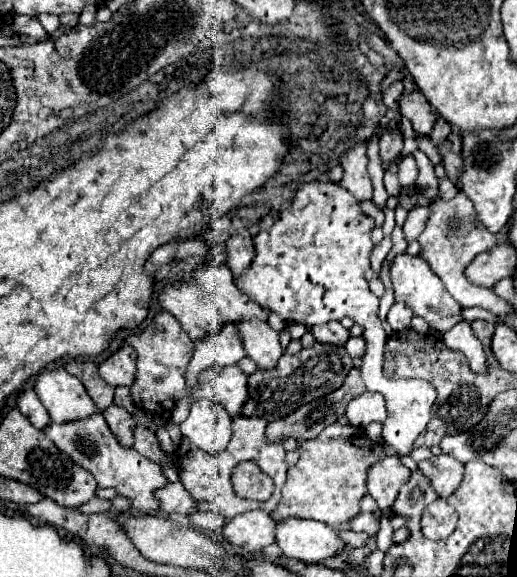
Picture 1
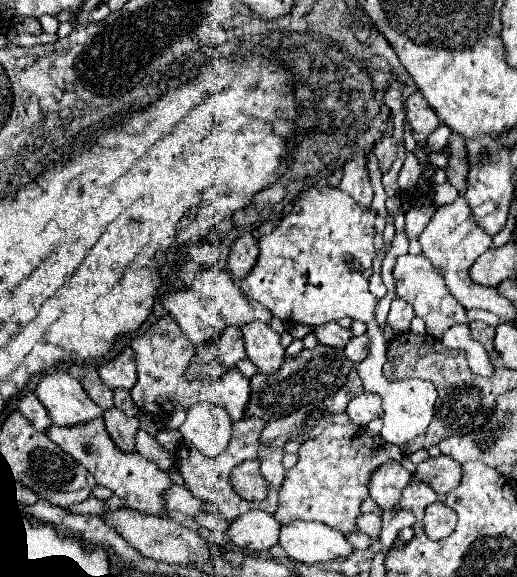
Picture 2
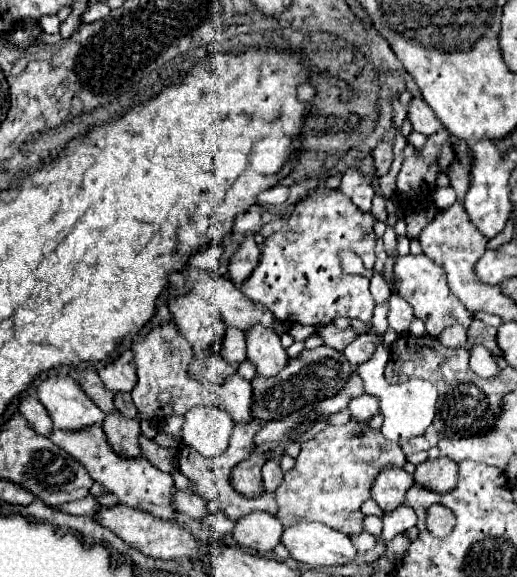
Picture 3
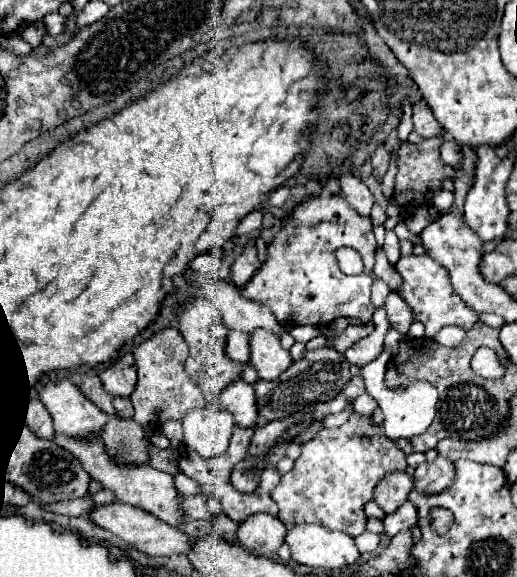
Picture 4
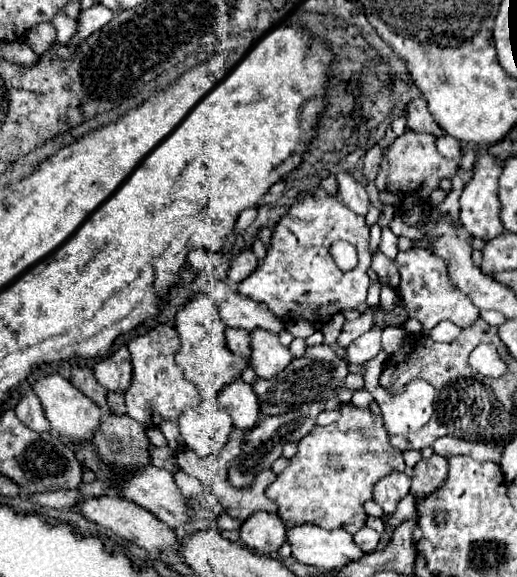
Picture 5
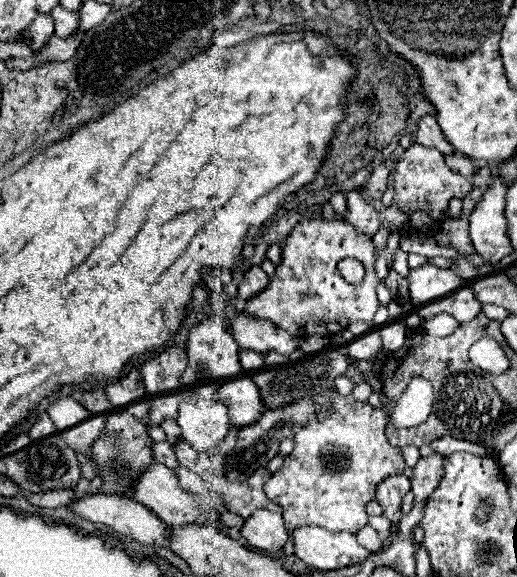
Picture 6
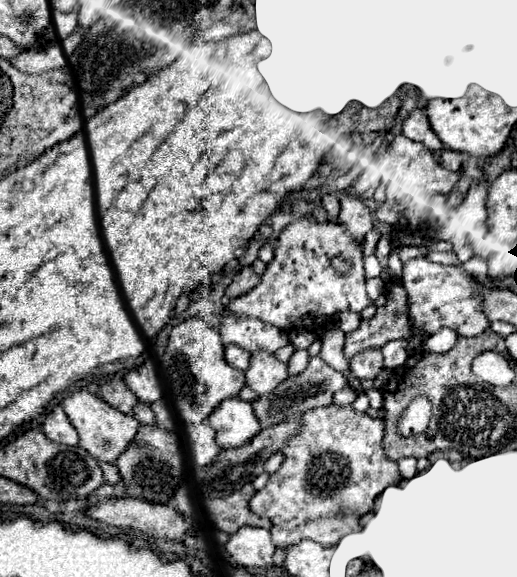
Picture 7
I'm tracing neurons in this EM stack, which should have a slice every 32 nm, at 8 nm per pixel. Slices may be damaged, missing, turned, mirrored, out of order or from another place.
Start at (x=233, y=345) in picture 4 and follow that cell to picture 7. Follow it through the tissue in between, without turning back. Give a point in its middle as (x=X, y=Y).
(x=239, y=358)

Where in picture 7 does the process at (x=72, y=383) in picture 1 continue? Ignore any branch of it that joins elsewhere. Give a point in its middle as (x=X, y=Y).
(x=106, y=432)

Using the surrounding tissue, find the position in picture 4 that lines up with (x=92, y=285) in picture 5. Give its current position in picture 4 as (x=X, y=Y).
(x=100, y=295)

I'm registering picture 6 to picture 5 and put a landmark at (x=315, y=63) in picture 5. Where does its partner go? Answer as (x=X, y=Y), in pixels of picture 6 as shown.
(x=324, y=77)

